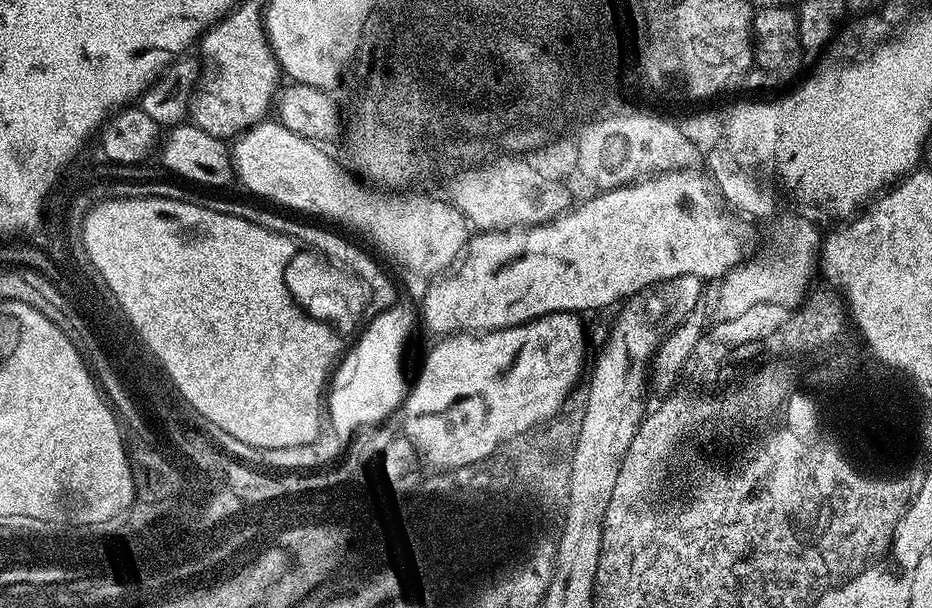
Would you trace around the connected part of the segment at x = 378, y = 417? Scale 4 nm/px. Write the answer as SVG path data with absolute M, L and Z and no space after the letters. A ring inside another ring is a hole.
M404 298L397 299L395 304L390 305L384 312L375 313L367 321L366 327L359 333L359 336L361 335L360 340L357 339L354 343L354 350L344 354L339 361L338 367L331 373L330 383L326 388L326 420L332 427L333 434L341 442L351 441L363 429L383 425L386 421L384 419L395 408L397 411L403 405L406 395L404 343L408 340L408 331L411 328L412 308L404 301Z

